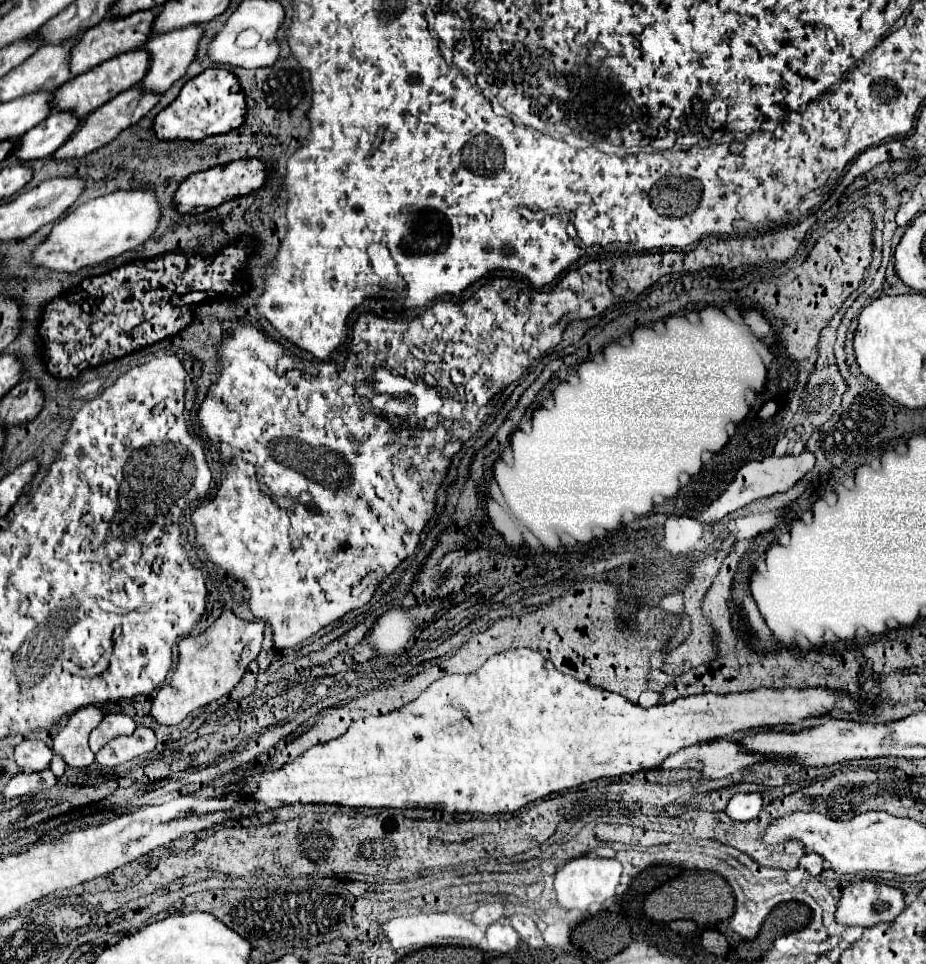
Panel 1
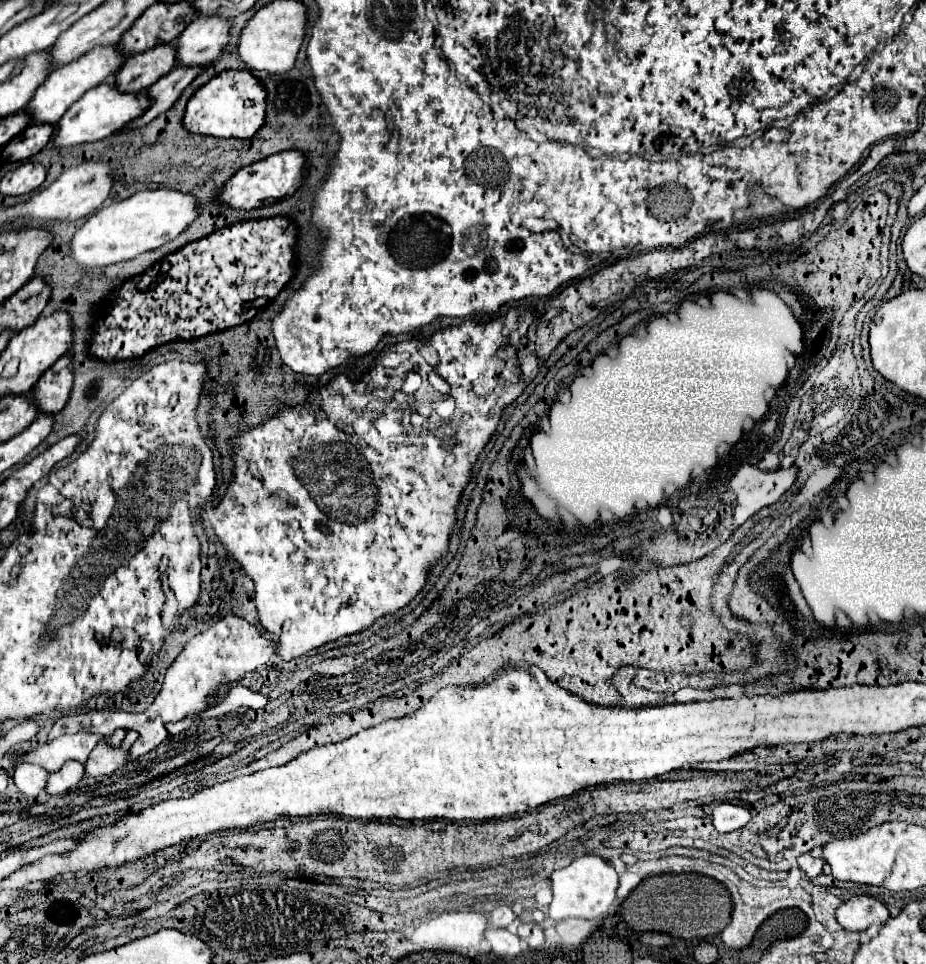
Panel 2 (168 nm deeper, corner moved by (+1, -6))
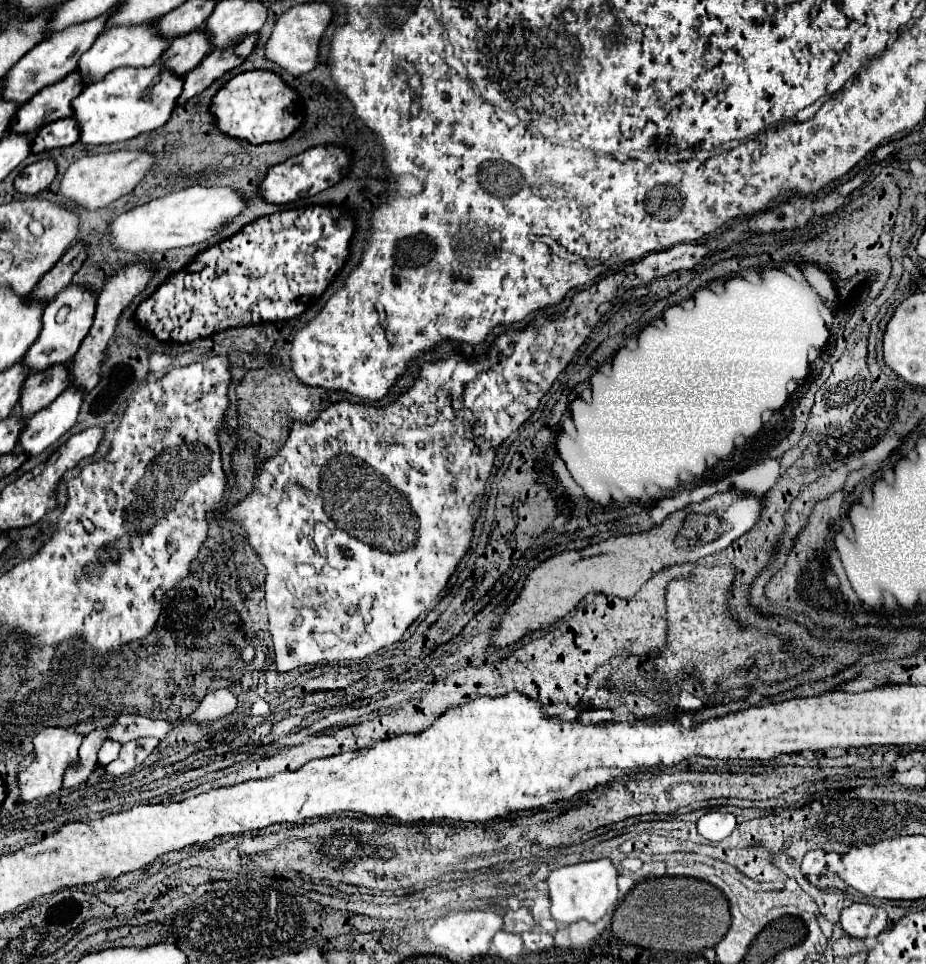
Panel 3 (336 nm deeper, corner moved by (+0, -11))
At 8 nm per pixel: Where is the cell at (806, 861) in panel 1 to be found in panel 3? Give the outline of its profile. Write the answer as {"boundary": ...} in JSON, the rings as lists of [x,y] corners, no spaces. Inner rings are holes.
{"boundary":[[[816,849],[816,851],[808,851],[804,855],[804,861],[802,861],[802,873],[804,875],[816,875],[816,877],[820,877],[824,869],[826,869],[824,851]]]}

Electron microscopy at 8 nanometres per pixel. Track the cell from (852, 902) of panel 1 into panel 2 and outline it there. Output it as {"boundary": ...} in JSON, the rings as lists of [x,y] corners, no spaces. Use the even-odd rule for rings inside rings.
{"boundary":[[[853,896],[837,908],[837,922],[849,932],[863,932],[873,924],[885,924],[887,918],[885,904],[871,896]]]}

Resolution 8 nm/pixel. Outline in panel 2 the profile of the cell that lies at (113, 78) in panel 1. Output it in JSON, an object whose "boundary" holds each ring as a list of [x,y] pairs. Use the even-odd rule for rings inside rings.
{"boundary":[[[173,44],[155,46],[147,52],[133,54],[125,60],[121,72],[115,74],[115,82],[123,88],[123,92],[149,88],[151,84],[155,84],[155,80],[159,80],[177,66],[175,56],[177,50]]]}

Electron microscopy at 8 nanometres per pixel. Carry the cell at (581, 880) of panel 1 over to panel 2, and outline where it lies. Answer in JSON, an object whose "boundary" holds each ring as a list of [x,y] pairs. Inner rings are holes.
{"boundary":[[[585,854],[575,858],[569,866],[555,870],[551,874],[553,882],[553,902],[549,908],[549,916],[553,920],[565,918],[599,918],[607,912],[611,902],[615,900],[617,890],[617,872],[615,868],[595,854]],[[589,874],[591,874],[591,892],[589,892]]]}

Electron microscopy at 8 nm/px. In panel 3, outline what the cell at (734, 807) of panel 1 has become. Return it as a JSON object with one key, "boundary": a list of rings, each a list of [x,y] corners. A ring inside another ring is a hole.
{"boundary":[[[708,811],[698,821],[698,833],[706,837],[708,841],[722,841],[726,839],[734,829],[738,821],[728,811]]]}

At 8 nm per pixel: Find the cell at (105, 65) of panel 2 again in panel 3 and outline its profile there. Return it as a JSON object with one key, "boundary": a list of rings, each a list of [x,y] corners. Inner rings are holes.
{"boundary":[[[142,23],[136,27],[114,27],[114,29],[100,33],[98,39],[94,41],[94,45],[86,53],[82,53],[82,57],[78,61],[78,73],[84,81],[84,87],[88,87],[88,85],[92,85],[92,81],[100,81],[100,77],[106,77],[112,69],[144,67],[144,65],[156,63],[168,45],[170,45],[170,41],[160,37],[158,33],[154,33],[150,23]]]}

